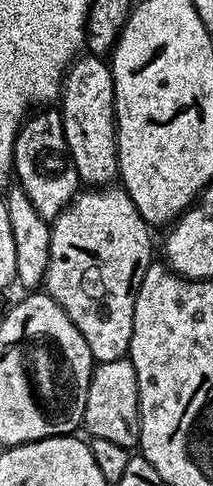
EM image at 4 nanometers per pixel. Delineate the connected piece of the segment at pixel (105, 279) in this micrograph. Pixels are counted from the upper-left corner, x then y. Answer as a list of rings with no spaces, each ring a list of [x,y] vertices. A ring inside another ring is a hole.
[[[88,188],[77,193],[70,205],[51,219],[50,225],[50,264],[46,264],[43,289],[63,308],[66,316],[74,320],[74,328],[78,328],[86,344],[90,344],[93,363],[127,358],[130,336],[134,336],[134,300],[142,276],[146,276],[154,261],[153,231],[148,221],[140,215],[138,208],[134,208],[134,200],[130,200],[124,189]]]

